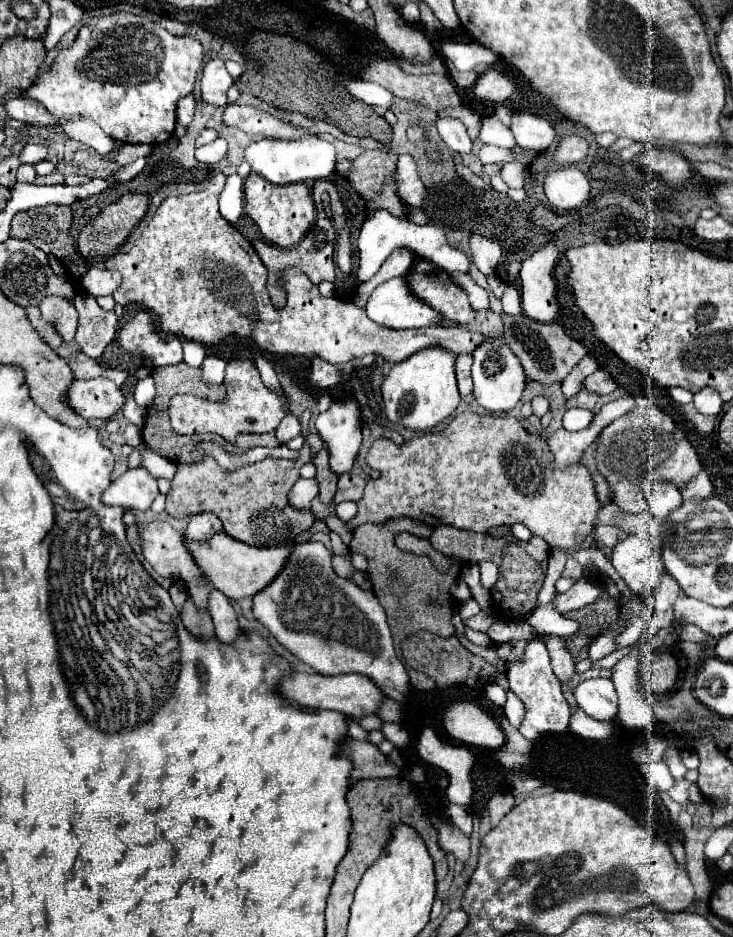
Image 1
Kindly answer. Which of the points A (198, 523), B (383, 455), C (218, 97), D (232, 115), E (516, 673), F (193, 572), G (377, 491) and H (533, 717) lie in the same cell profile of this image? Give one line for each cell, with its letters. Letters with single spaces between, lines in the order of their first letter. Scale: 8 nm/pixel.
A
B G
C
D
E H
F

